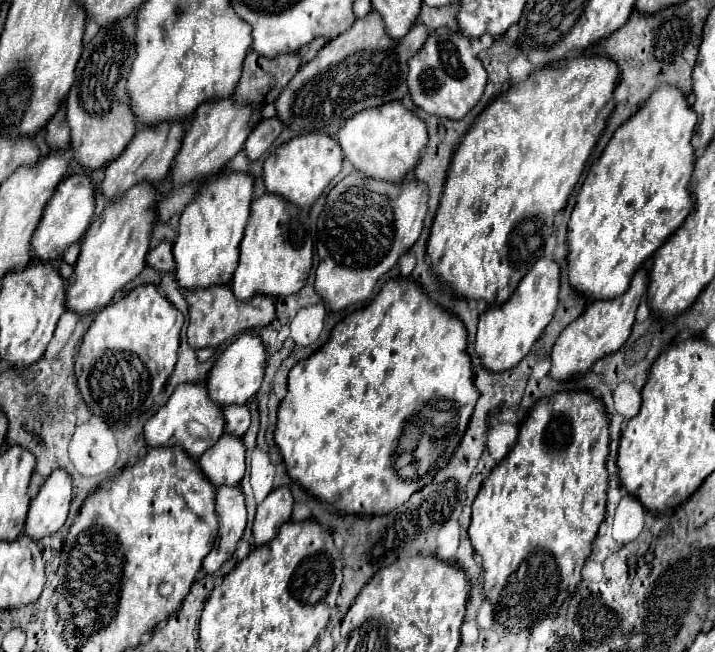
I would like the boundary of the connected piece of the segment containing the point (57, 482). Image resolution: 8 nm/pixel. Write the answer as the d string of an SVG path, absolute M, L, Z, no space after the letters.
M54 470L42 484L38 496L30 502L24 536L40 542L44 536L60 530L68 516L72 500L72 480L64 470Z

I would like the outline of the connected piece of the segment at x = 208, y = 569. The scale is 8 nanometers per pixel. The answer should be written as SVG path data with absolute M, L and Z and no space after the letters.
M220 486L216 490L216 514L220 518L220 538L208 558L202 562L204 574L214 574L236 550L246 528L244 494L238 486Z

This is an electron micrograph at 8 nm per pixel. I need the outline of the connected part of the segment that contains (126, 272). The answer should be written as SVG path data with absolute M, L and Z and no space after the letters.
M138 184L130 188L122 200L110 202L102 216L92 222L84 240L82 252L74 266L74 274L66 284L66 308L78 316L88 316L112 302L116 292L120 292L130 280L134 280L144 264L150 244L150 232L156 222L154 212L156 190L152 184Z

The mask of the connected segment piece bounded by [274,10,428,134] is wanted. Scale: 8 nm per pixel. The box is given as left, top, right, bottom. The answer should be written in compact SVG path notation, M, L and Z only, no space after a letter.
M372 10L296 72L274 104L278 120L300 134L322 132L342 126L344 120L360 110L402 100L408 94L408 60L424 46L426 38L428 28L422 22L416 22L404 38L390 38L380 14Z

